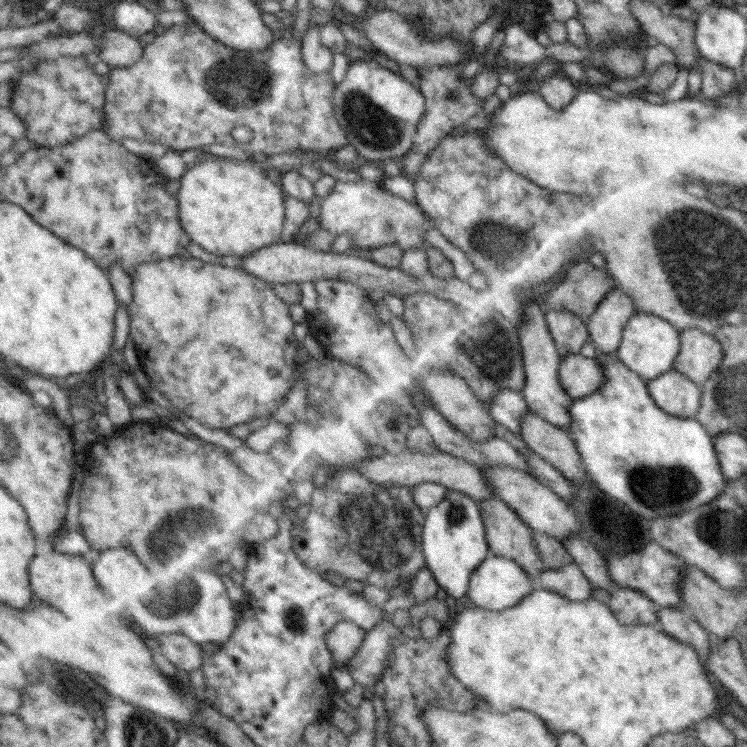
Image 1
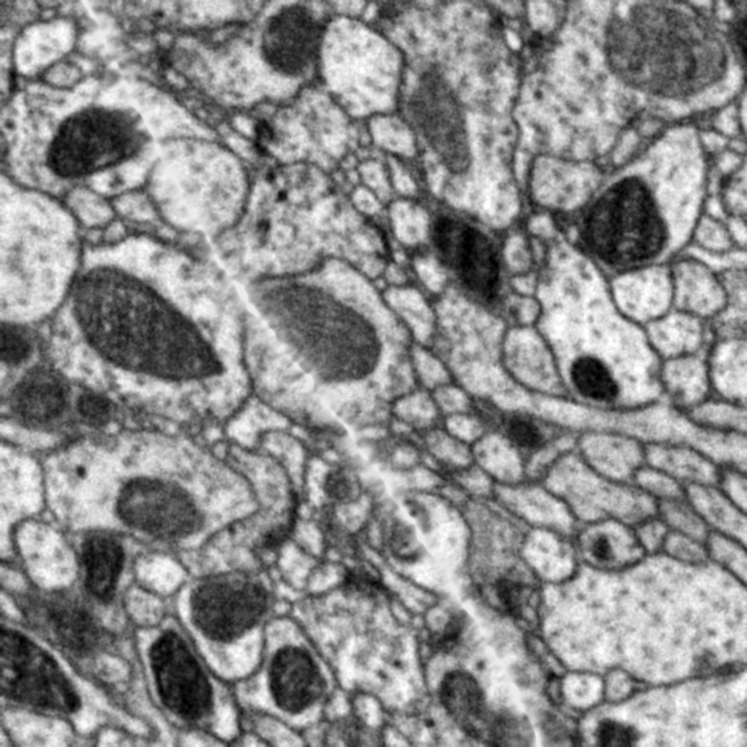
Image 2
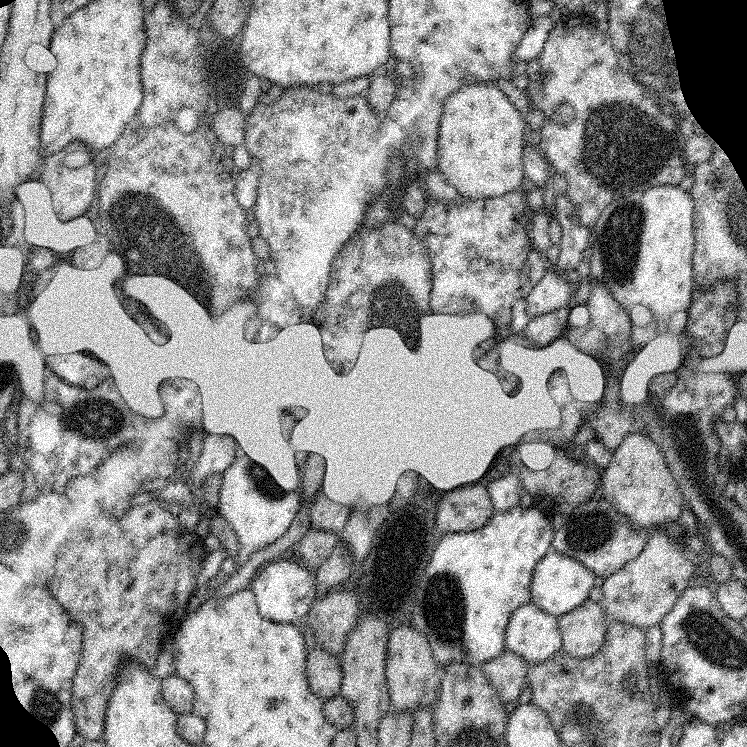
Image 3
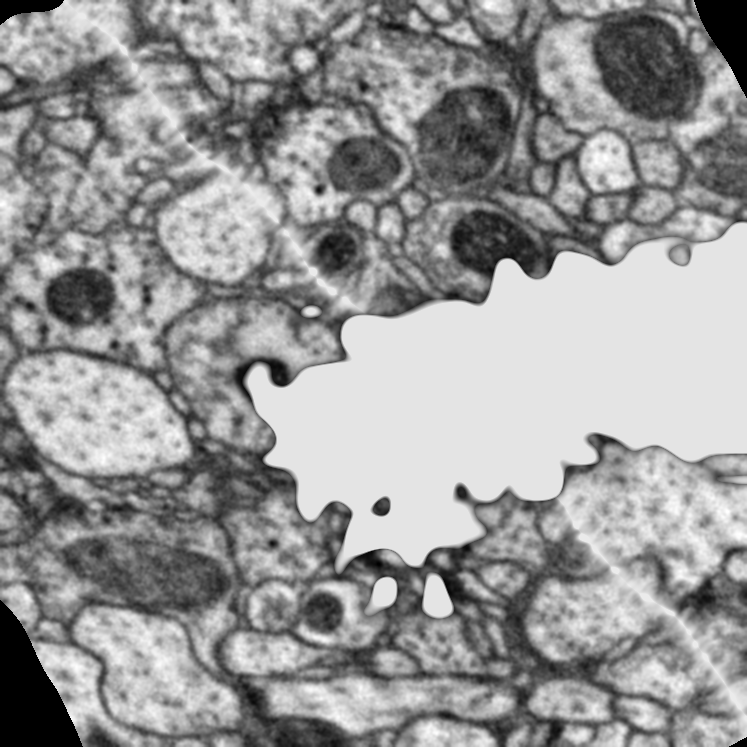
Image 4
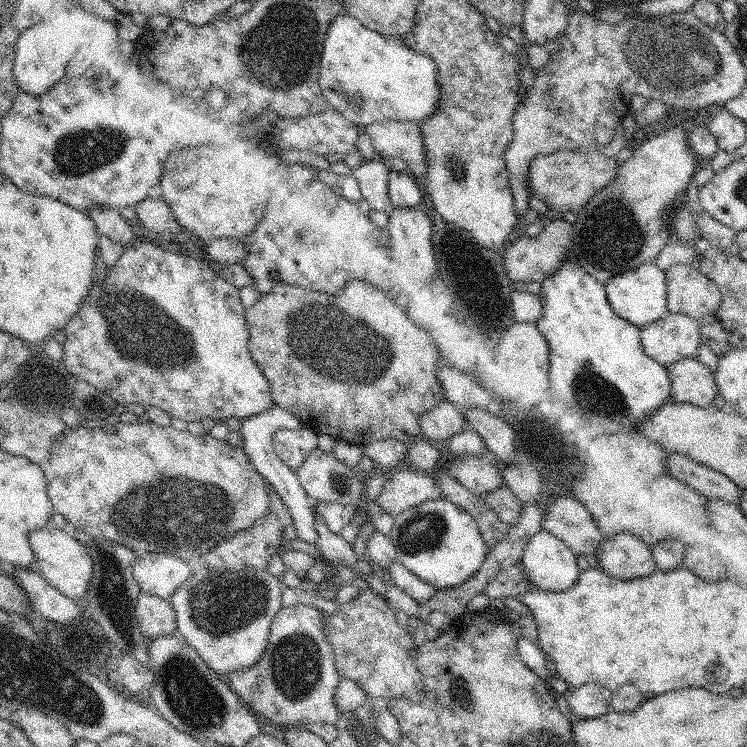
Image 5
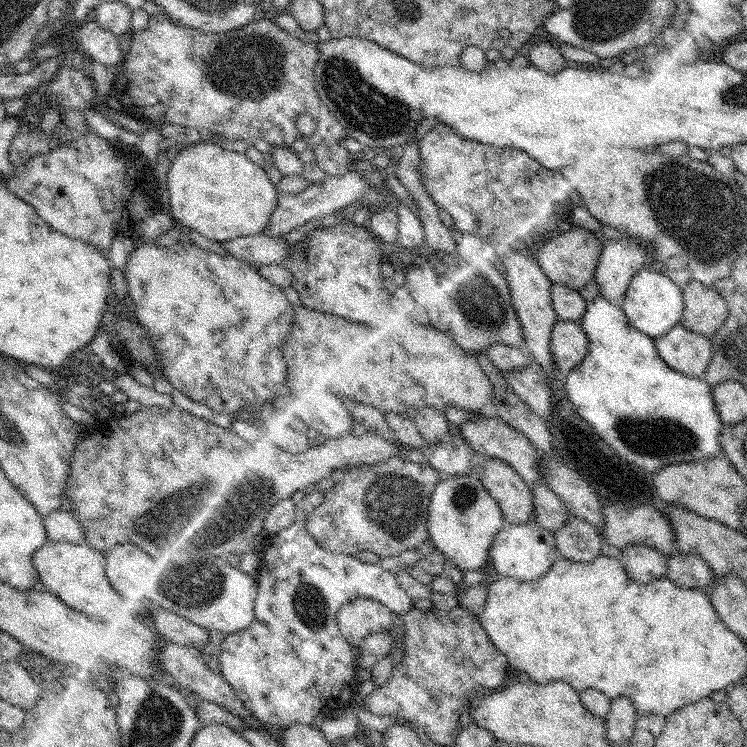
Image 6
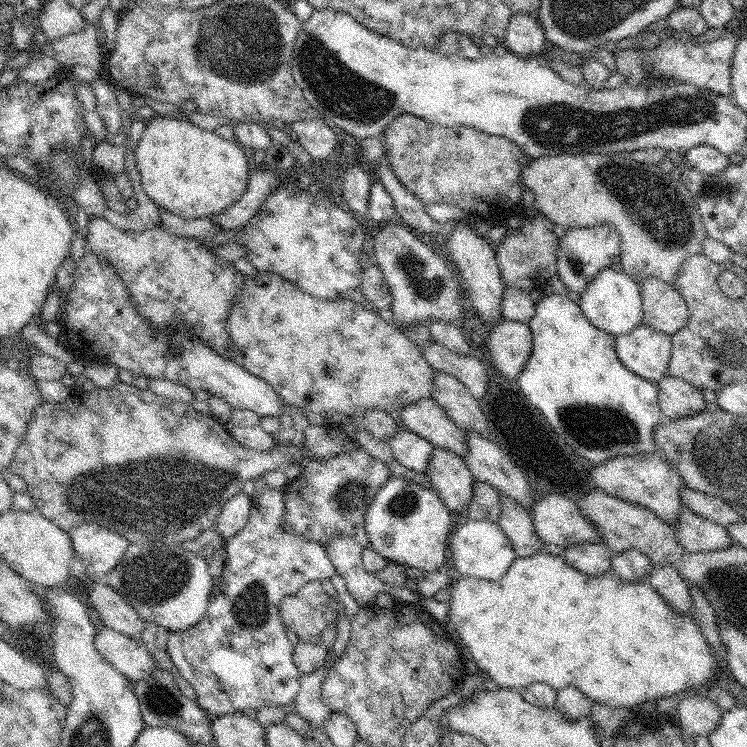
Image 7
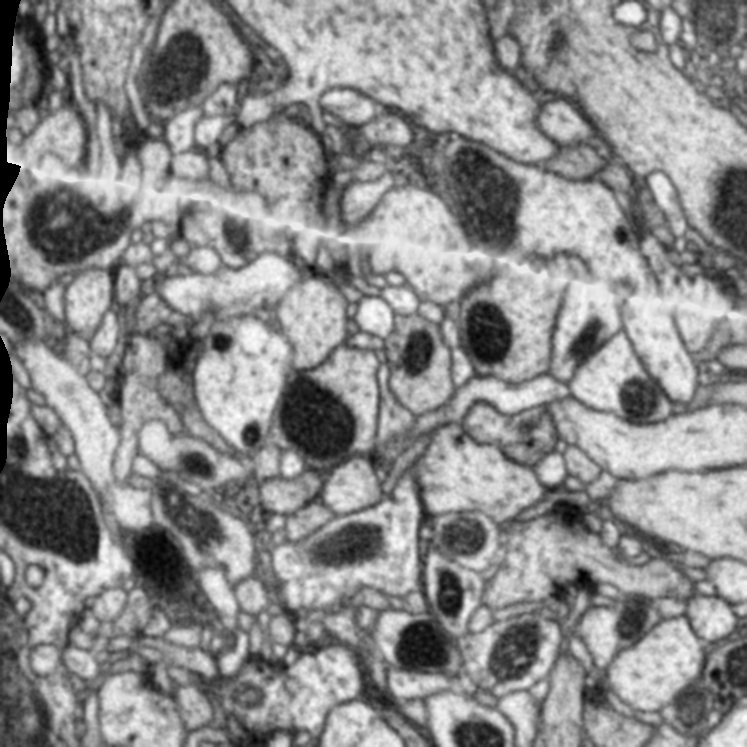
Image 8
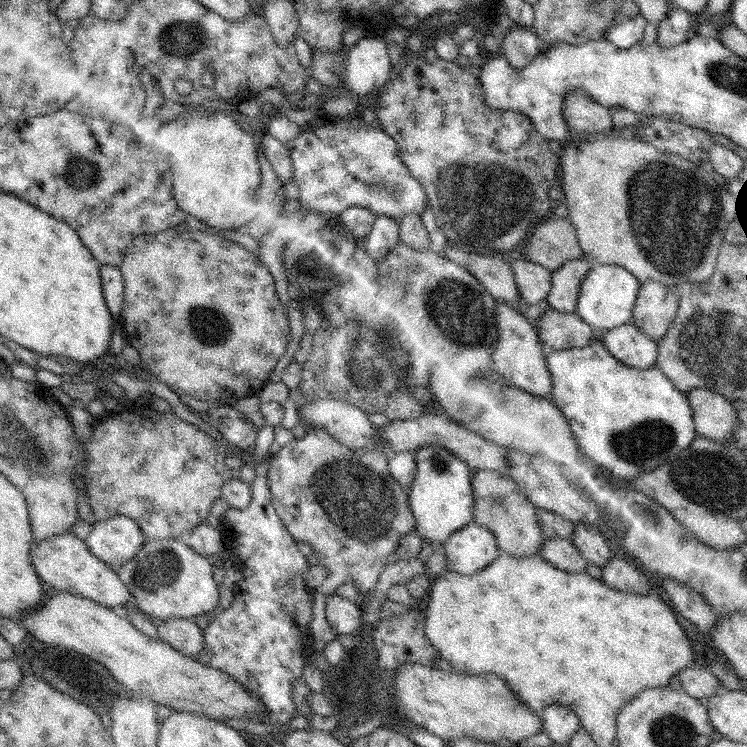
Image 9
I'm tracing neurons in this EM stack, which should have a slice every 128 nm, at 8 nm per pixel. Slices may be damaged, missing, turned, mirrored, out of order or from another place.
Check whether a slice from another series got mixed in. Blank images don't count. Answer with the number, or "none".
8

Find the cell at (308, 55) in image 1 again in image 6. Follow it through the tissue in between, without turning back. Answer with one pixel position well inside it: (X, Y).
(307, 11)

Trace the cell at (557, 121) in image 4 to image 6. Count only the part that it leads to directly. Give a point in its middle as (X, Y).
(572, 259)

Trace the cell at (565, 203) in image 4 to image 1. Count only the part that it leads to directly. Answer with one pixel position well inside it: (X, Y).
(606, 326)

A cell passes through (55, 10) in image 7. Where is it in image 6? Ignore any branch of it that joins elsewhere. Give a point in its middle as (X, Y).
(99, 44)

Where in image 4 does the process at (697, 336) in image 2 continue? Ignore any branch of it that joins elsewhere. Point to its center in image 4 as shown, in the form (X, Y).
(653, 207)

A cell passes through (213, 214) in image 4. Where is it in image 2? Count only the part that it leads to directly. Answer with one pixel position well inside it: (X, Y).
(200, 185)

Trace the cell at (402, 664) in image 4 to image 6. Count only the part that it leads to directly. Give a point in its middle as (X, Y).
(173, 629)

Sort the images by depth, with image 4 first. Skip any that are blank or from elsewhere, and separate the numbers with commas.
4, 9, 1, 6, 7, 3, 5, 2

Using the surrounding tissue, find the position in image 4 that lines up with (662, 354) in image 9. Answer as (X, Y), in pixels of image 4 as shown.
(686, 189)

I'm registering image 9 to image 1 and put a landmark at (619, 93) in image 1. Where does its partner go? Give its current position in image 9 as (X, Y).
(580, 34)

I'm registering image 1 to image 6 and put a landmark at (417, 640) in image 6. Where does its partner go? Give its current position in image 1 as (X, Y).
(400, 666)

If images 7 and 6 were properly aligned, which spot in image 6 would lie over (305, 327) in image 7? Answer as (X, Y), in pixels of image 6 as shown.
(337, 348)

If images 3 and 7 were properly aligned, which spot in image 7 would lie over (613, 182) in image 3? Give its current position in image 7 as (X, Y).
(279, 68)

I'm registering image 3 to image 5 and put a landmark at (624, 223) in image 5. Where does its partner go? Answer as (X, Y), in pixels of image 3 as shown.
(620, 537)

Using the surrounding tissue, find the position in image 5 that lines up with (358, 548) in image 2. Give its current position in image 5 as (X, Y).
(362, 549)

